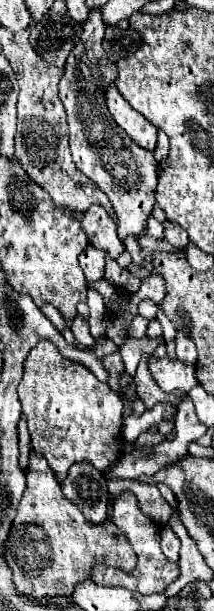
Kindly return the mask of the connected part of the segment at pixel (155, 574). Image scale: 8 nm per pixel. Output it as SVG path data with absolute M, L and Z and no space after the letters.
M130 492L120 494L118 500L114 502L114 522L124 532L130 546L134 548L134 552L138 556L138 564L132 572L124 572L120 568L96 564L92 568L94 582L100 586L122 586L122 588L128 588L128 590L134 590L140 594L164 592L166 586L172 584L180 576L180 568L178 568L178 564L172 564L170 560L166 560L166 556L162 554L162 550L160 550L160 528L148 516L144 516L140 512L138 502Z

